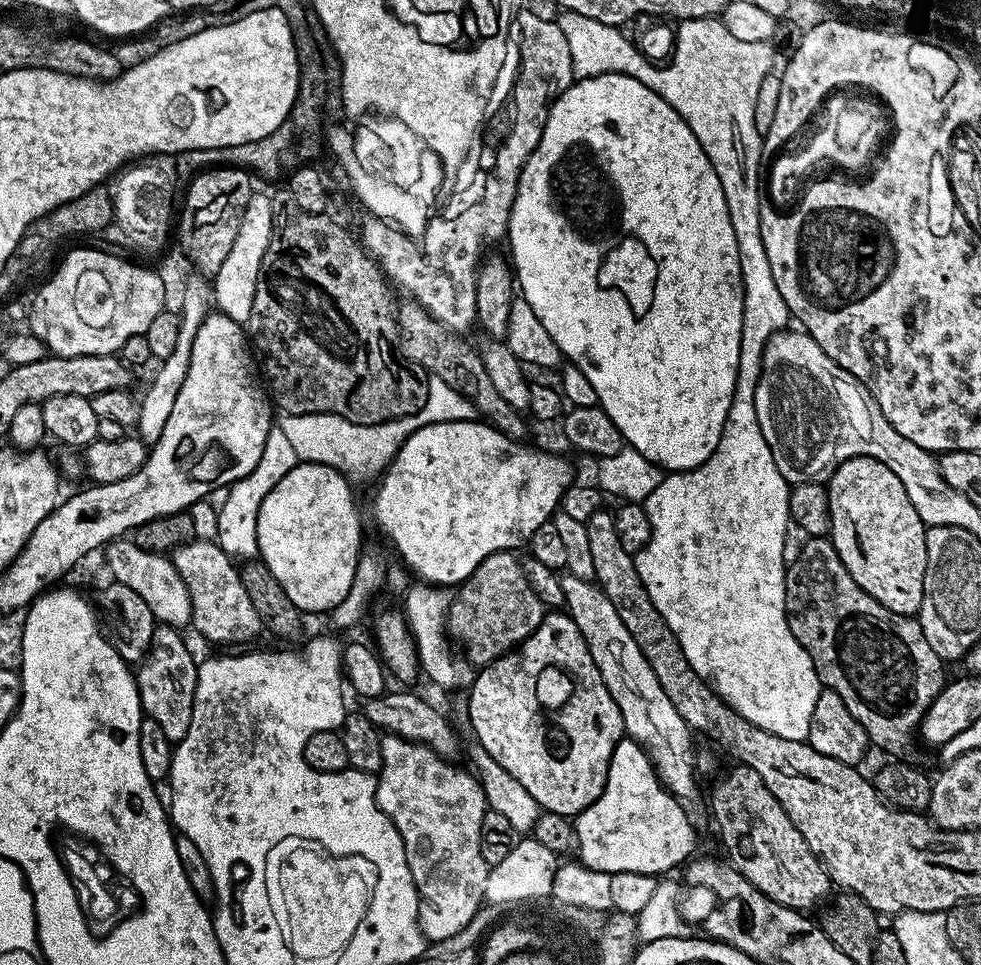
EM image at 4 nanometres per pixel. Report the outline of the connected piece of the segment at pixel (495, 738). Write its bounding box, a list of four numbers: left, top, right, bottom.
[467,611,626,818]

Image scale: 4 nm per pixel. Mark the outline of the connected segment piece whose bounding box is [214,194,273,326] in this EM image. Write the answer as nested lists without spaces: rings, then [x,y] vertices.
[[[253,194],[242,214],[242,226],[238,226],[238,235],[234,237],[234,246],[230,246],[230,255],[226,257],[226,262],[222,262],[222,270],[218,270],[214,277],[215,307],[226,314],[226,318],[234,318],[234,322],[241,326],[247,325],[250,309],[254,306],[254,290],[258,286],[258,274],[266,246],[270,246],[272,226],[272,196]]]

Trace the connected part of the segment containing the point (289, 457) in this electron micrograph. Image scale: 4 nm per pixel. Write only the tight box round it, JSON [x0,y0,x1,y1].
[215,426,298,562]

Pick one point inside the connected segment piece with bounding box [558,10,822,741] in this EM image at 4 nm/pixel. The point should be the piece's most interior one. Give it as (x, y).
(714, 569)

